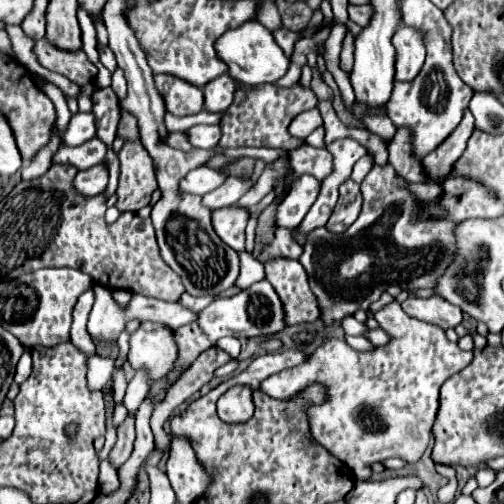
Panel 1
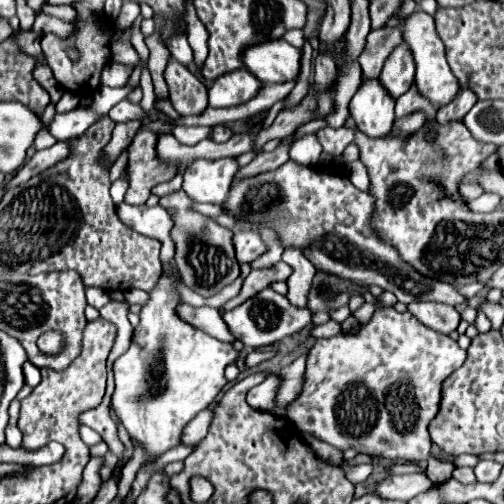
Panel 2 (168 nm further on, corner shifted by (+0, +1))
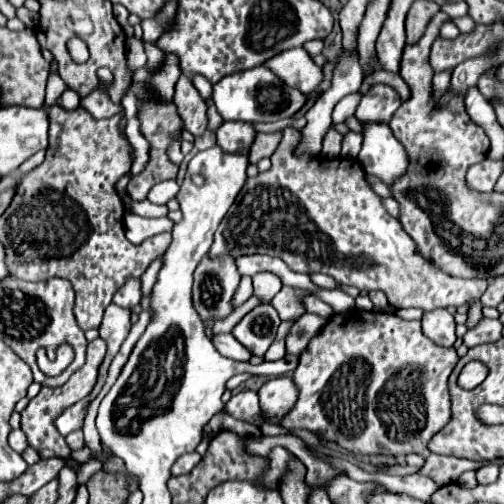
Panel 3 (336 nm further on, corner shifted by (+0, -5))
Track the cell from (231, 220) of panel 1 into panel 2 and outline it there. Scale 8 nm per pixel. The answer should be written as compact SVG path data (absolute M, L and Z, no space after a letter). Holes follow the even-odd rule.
M236 230L234 232L234 248L236 248L236 258L238 262L252 262L256 260L256 256L264 254L264 244L260 240L260 236L256 236L256 232L252 230Z

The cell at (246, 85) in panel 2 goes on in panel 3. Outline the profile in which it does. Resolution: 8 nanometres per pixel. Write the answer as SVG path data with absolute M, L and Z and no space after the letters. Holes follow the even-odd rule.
M264 64L224 76L220 82L214 84L212 100L216 104L218 114L224 120L244 120L252 124L278 122L284 118L292 118L306 104L306 96L300 90L284 86L284 82Z

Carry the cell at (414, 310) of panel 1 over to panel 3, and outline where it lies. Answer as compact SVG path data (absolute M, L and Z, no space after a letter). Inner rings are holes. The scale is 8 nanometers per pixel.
M440 308L440 310L432 310L432 312L424 312L422 318L422 334L426 338L430 338L432 342L440 344L440 346L454 346L456 334L454 334L454 318L448 310Z

